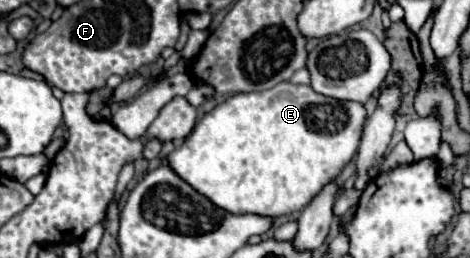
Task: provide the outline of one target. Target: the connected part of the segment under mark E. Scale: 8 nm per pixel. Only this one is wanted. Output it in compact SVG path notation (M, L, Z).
M281 83L267 91L225 97L193 127L187 141L169 155L173 171L193 189L229 213L281 217L301 211L327 183L347 167L359 149L367 109L357 101L339 101L315 93L309 85Z

